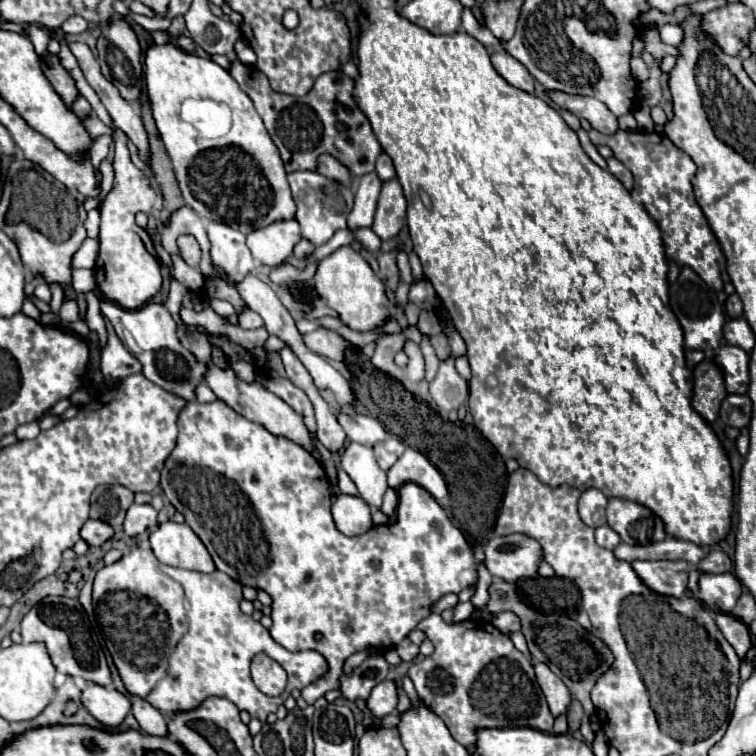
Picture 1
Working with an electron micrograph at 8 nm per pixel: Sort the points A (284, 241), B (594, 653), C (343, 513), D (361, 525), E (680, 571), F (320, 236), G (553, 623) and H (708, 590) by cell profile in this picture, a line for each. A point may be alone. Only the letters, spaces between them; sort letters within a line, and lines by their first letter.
A
B G
C D
E
F
H

